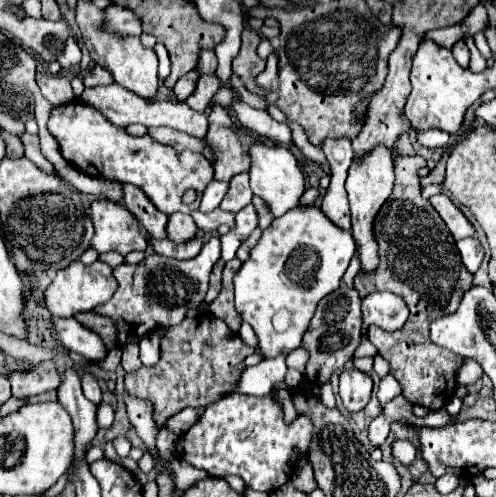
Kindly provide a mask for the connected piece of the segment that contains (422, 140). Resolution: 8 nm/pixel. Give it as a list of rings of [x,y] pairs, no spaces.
[[[431,128],[431,130],[425,130],[425,132],[417,132],[417,140],[419,144],[423,144],[425,148],[445,148],[449,144],[449,134],[447,132],[441,132],[437,128]]]

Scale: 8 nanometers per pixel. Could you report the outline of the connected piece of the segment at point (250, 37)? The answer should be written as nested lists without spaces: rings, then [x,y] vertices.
[[[251,28],[243,30],[243,46],[239,50],[239,56],[233,58],[233,74],[237,74],[243,80],[249,92],[265,98],[267,92],[257,84],[257,76],[265,70],[265,60],[257,56],[259,42],[261,42],[261,36],[255,30]]]

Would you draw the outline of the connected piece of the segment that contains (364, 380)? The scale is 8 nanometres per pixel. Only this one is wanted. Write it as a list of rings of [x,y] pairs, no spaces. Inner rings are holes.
[[[347,368],[339,376],[339,396],[343,400],[343,406],[349,412],[359,412],[367,406],[369,396],[373,390],[373,380],[369,374],[357,370],[357,368]]]

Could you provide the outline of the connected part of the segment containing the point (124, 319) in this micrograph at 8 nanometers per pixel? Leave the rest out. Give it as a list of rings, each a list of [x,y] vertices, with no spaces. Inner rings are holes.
[[[207,240],[201,248],[201,252],[191,258],[191,260],[175,260],[175,258],[165,258],[159,254],[149,254],[145,256],[143,262],[131,266],[131,264],[119,264],[113,268],[113,276],[119,282],[117,292],[113,298],[101,306],[97,306],[93,312],[113,320],[115,330],[117,324],[127,324],[129,332],[135,332],[137,336],[119,336],[117,334],[117,346],[125,348],[125,344],[139,344],[141,336],[155,328],[163,326],[173,326],[181,324],[185,314],[189,310],[195,310],[209,288],[209,274],[213,264],[219,260],[219,240]]]

